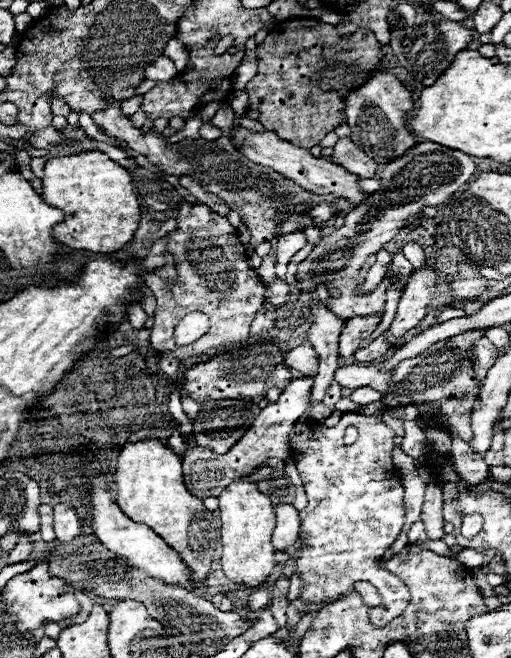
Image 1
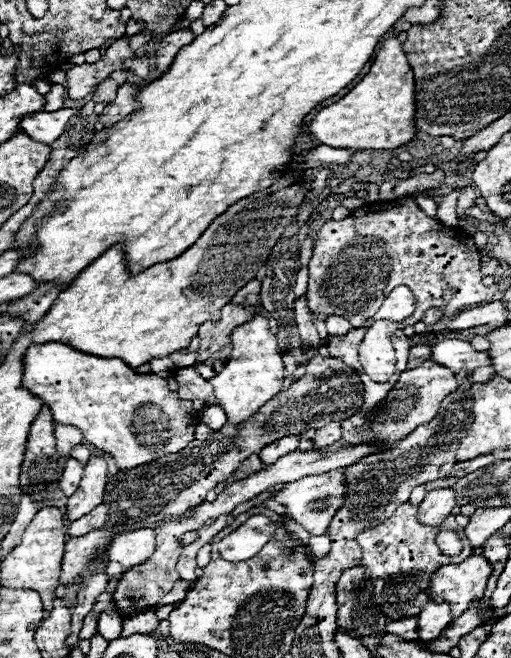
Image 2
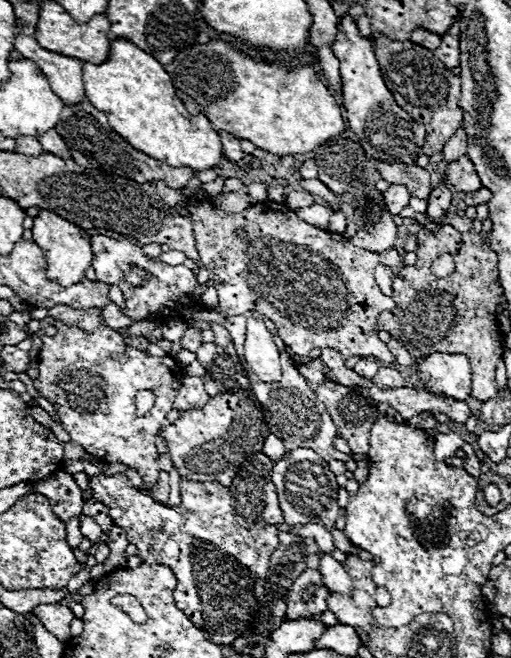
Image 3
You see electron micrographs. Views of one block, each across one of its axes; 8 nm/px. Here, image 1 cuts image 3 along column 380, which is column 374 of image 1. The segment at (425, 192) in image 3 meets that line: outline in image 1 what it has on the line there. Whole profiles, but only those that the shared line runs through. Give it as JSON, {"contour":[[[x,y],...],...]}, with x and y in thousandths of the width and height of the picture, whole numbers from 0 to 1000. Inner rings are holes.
{"contour":[[[685,210],[661,213],[646,243],[708,271],[732,271],[732,264],[740,261],[740,249],[728,240],[720,240],[701,222],[693,222],[693,216]]]}

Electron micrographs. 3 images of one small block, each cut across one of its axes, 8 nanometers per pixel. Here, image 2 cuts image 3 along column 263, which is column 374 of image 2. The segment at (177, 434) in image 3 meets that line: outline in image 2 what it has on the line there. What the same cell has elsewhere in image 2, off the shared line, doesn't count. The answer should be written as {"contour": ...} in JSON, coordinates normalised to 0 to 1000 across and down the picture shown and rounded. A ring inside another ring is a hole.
{"contour":[[[838,547],[826,556],[791,562],[783,568],[779,581],[771,584],[771,590],[759,596],[751,614],[744,614],[744,620],[736,620],[740,626],[728,626],[720,632],[708,626],[697,626],[693,632],[669,638],[669,657],[673,657],[669,669],[681,678],[732,675],[740,681],[759,681],[759,678],[783,672],[822,644],[834,644],[838,638],[845,638],[857,629],[865,608],[888,593],[892,593],[892,574],[865,553],[849,553]]]}

